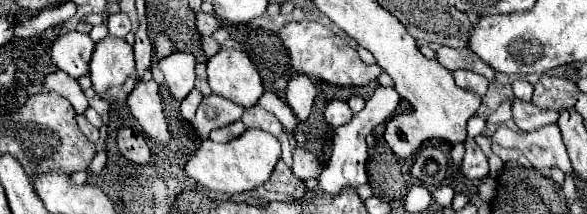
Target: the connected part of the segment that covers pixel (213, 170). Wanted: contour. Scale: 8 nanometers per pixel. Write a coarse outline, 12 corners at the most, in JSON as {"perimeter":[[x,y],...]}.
{"perimeter":[[247,129],[203,141],[185,173],[209,191],[239,195],[269,179],[281,145]]}

